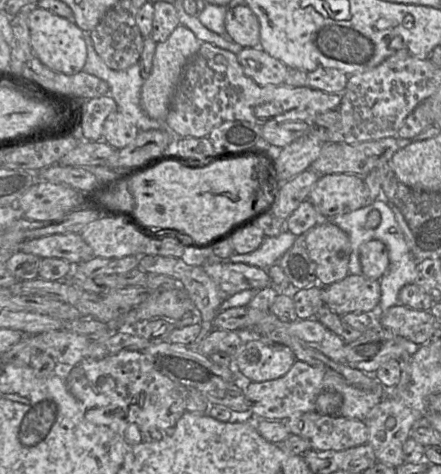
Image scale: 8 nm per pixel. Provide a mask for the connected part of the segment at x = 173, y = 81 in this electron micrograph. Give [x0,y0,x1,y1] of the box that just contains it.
[140,24,201,120]

